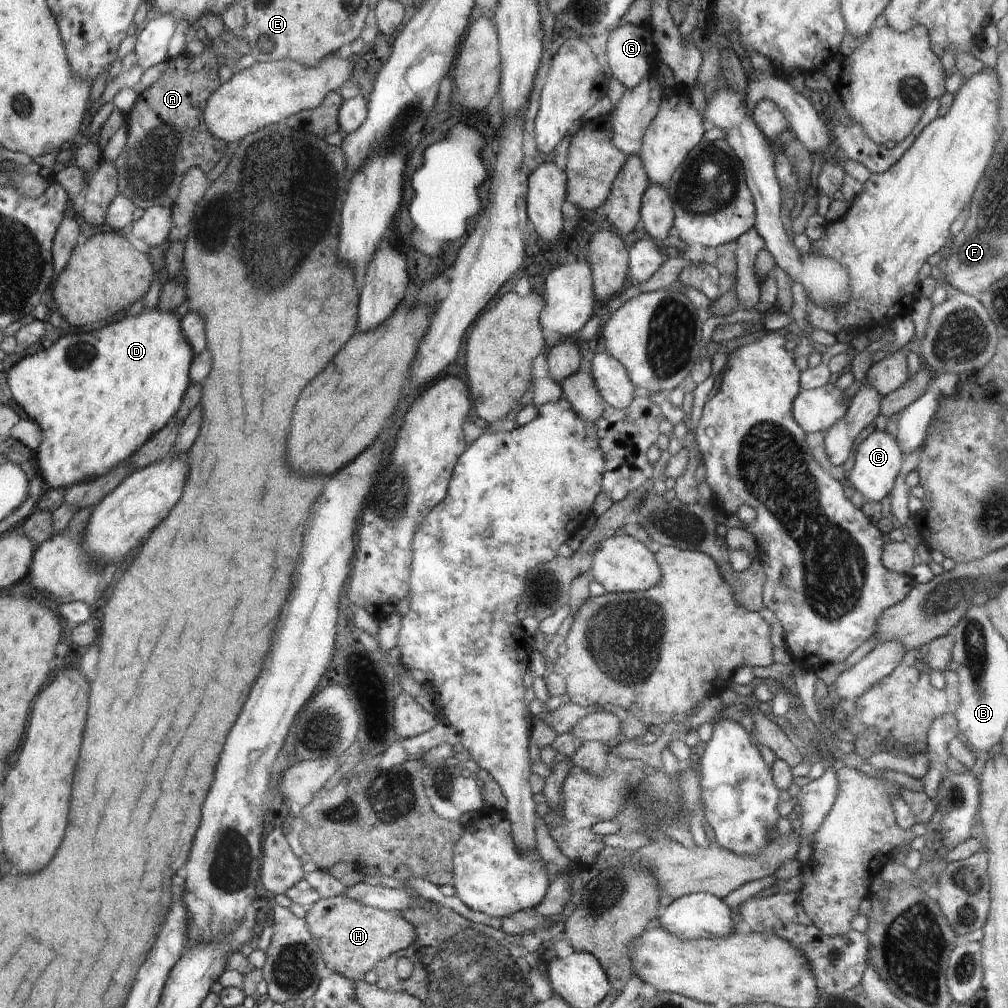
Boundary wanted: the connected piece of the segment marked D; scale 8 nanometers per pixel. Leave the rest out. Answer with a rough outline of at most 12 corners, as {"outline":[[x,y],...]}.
{"outline":[[143,309],[7,369],[46,486],[162,431],[194,354]]}

